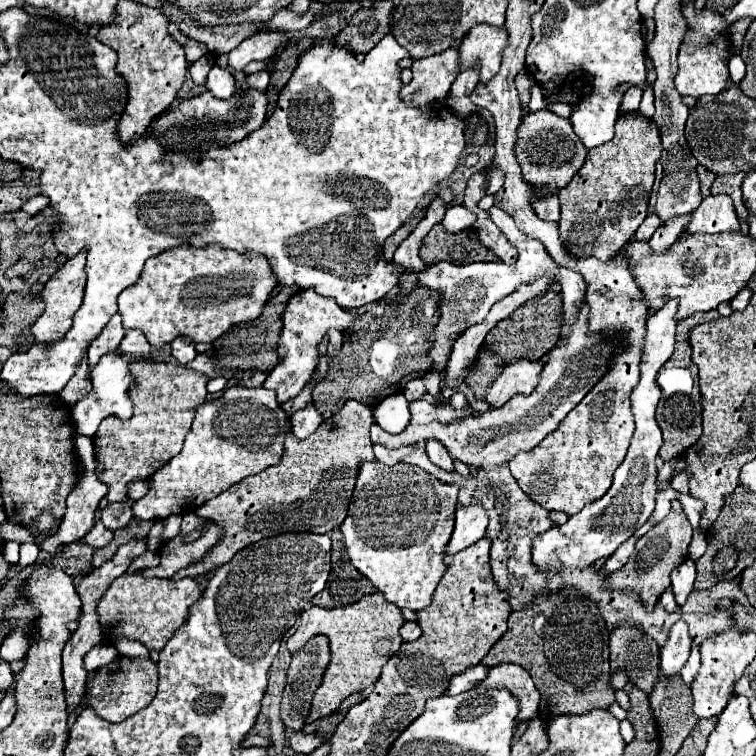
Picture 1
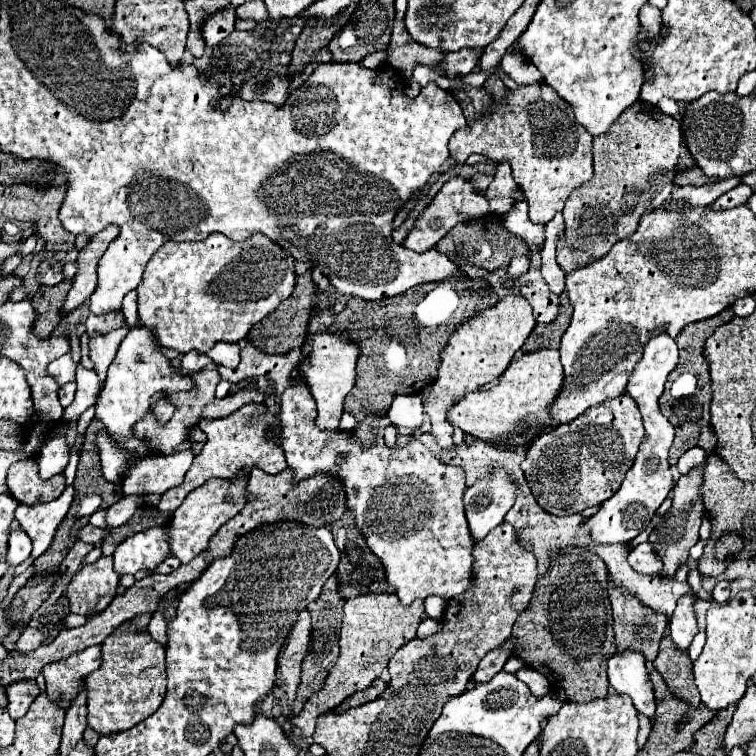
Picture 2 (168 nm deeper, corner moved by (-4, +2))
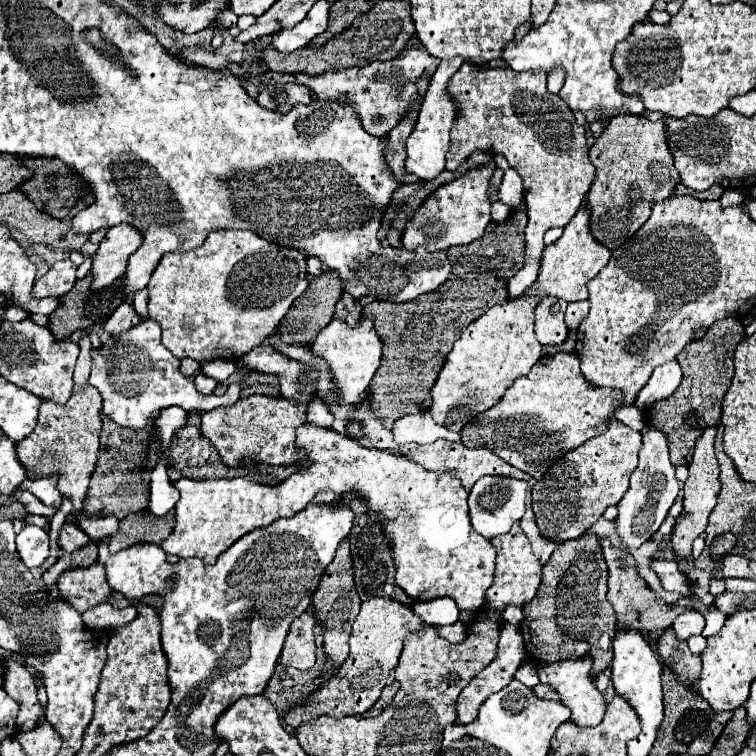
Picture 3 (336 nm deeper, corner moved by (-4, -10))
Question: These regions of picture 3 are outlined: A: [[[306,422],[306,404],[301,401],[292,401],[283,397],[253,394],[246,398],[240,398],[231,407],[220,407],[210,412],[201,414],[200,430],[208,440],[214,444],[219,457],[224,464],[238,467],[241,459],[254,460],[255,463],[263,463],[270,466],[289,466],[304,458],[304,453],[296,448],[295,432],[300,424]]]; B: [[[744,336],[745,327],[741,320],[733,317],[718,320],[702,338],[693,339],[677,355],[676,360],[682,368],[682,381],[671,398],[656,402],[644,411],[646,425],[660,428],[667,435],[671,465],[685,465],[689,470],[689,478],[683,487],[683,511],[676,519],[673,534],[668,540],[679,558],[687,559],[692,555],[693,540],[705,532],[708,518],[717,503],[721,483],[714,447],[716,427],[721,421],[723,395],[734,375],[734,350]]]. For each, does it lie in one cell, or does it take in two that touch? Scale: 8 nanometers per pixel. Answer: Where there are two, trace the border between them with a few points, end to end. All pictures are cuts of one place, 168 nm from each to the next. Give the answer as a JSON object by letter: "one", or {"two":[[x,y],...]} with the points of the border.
{"A":"one","B":{"two":[[715,427],[707,427],[696,440],[688,465]]}}

